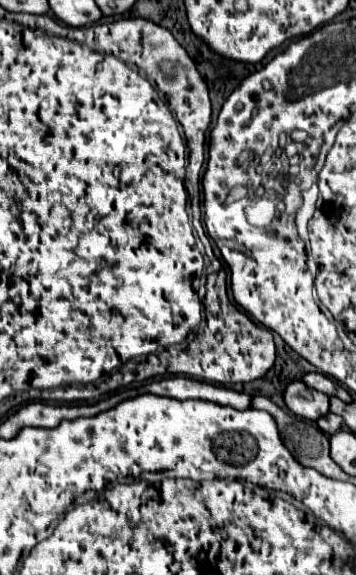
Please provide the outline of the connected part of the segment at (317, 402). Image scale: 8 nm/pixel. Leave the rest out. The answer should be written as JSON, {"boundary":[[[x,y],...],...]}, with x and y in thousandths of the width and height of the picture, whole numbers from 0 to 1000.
{"boundary":[[[846,661],[801,675],[801,703],[823,720],[868,730],[896,730],[924,717],[924,689],[857,671]]]}

